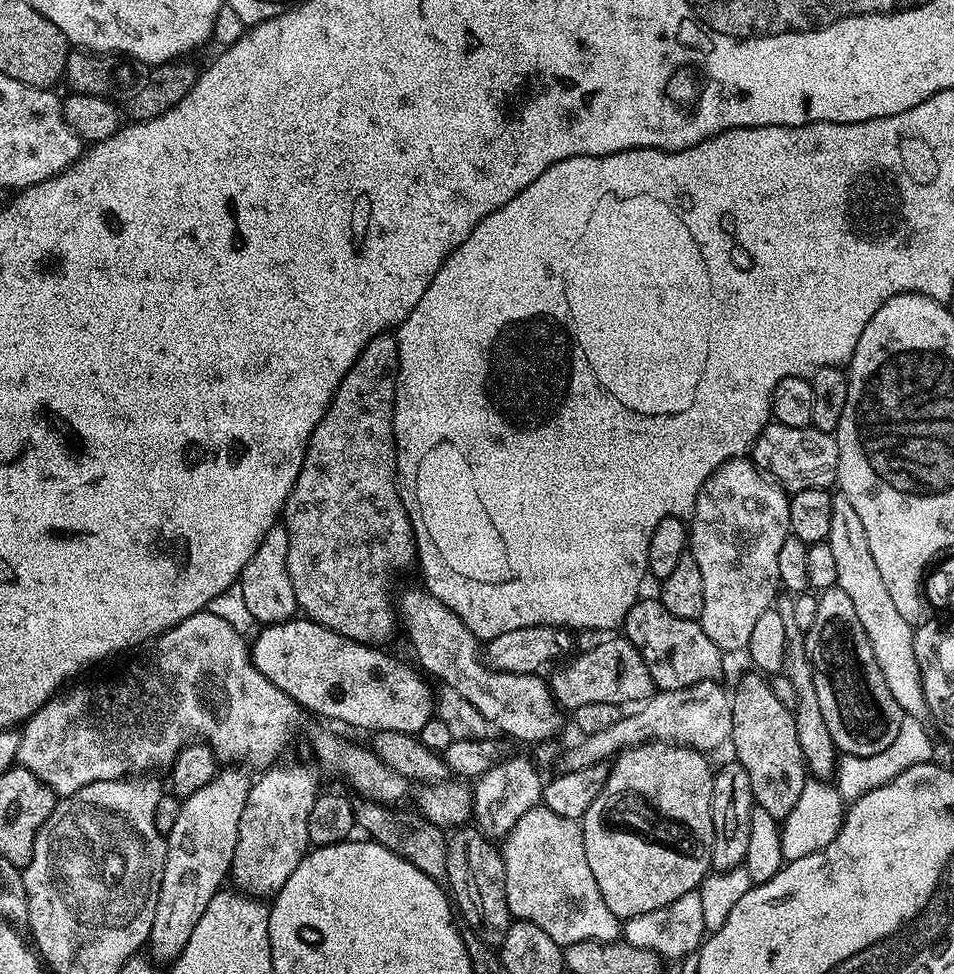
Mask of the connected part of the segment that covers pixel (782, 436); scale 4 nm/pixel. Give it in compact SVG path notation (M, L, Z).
M770 422L765 426L764 431L756 437L755 448L757 456L755 459L761 465L768 464L767 471L784 486L789 486L788 484L804 486L809 482L819 481L816 480L819 476L831 477L838 466L838 442L835 435L811 426L795 428L794 426Z

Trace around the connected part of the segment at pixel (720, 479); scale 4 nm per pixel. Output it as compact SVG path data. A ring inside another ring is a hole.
M740 459L728 460L700 487L696 505L692 507L688 533L690 554L694 562L698 562L698 570L702 570L704 605L698 622L704 627L710 642L717 644L725 653L747 649L750 633L754 631L758 618L773 607L776 588L781 587L778 554L790 534L789 493L769 479L751 459Z

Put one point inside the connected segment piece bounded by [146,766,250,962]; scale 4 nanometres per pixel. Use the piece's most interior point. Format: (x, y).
(202, 839)

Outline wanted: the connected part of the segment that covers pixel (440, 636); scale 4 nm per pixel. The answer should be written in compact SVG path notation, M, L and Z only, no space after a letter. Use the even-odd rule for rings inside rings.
M427 591L421 592L420 594L408 592L402 600L403 606L408 608L402 620L403 623L405 620L406 623L413 624L410 628L414 636L412 648L420 659L419 667L426 668L434 675L447 680L450 683L447 685L453 686L457 695L466 698L466 702L470 702L470 706L474 706L478 714L485 716L493 729L501 728L502 731L518 740L529 740L532 746L551 741L553 739L551 736L558 735L560 727L564 724L564 716L560 713L563 711L561 705L557 704L555 696L552 695L551 687L541 677L542 675L501 672L489 666L482 659L481 649L480 652L476 649L478 637L439 598Z

